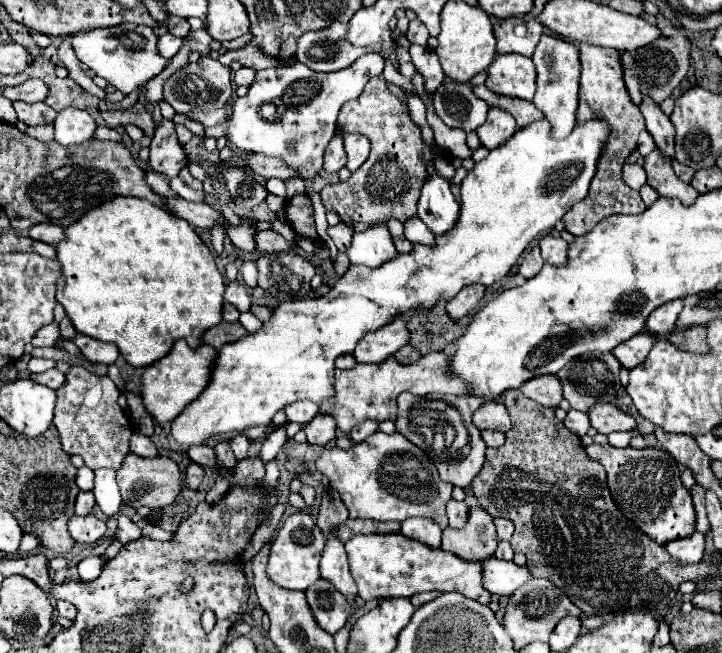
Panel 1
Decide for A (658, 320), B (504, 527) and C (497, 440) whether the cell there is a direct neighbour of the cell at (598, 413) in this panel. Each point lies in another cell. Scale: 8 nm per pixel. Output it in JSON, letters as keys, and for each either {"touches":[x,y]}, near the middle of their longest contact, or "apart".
{"A":"apart","B":"apart","C":"apart"}

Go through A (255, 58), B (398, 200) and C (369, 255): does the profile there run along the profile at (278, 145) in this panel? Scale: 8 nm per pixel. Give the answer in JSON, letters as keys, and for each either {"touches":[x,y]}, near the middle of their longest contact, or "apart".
{"A":{"touches":[269,67]},"B":{"touches":[353,99]},"C":"apart"}

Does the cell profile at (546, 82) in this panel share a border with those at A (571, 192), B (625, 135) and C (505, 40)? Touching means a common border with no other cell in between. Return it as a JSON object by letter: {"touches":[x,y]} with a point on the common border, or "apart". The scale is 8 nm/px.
{"A":{"touches":[550,131]},"B":{"touches":[579,83]},"C":{"touches":[537,43]}}

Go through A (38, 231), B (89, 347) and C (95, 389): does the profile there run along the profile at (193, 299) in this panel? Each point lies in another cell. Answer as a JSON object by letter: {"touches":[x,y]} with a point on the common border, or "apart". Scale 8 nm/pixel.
{"A":{"touches":[61,239]},"B":{"touches":[101,340]},"C":"apart"}

